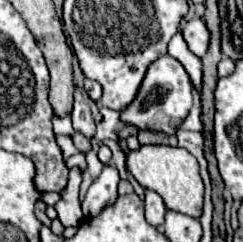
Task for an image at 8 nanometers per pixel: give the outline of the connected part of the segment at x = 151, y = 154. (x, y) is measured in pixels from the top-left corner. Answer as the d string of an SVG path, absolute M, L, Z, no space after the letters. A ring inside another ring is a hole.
M141 146L137 152L129 152L127 168L133 178L145 188L157 192L169 210L199 218L203 214L203 180L199 174L199 162L185 148L171 146Z

